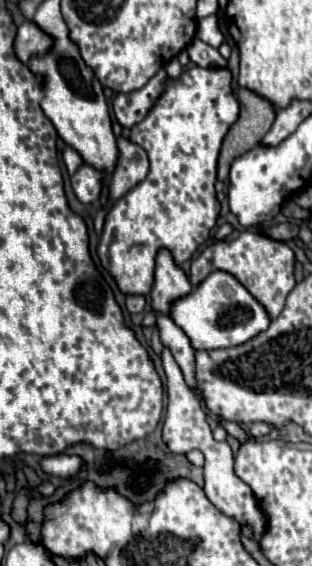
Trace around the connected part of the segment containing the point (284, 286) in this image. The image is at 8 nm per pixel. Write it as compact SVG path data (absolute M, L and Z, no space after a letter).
M242 231L240 237L236 237L234 241L218 241L218 243L208 245L202 251L198 255L198 259L192 261L190 283L196 287L198 283L202 283L202 279L206 279L206 275L212 273L212 269L226 271L226 273L234 275L266 307L266 311L270 313L272 319L276 319L280 315L280 311L284 309L288 293L296 285L294 265L296 265L294 251L286 243L270 239L270 237L254 233L254 231Z

